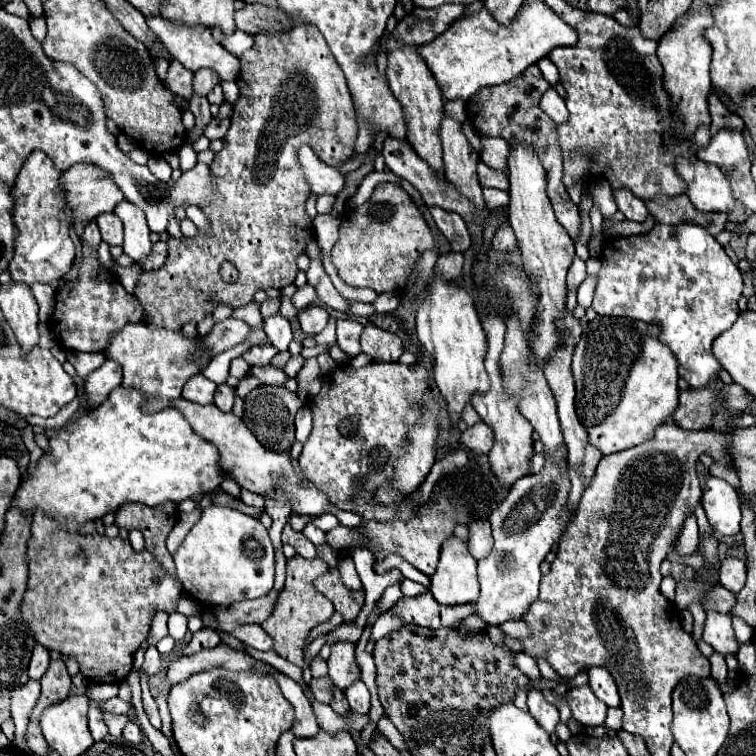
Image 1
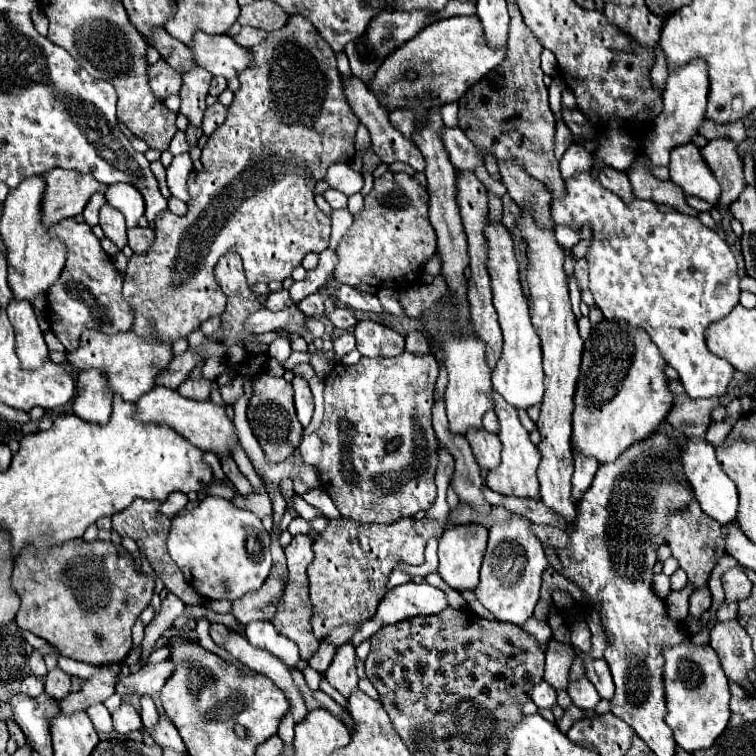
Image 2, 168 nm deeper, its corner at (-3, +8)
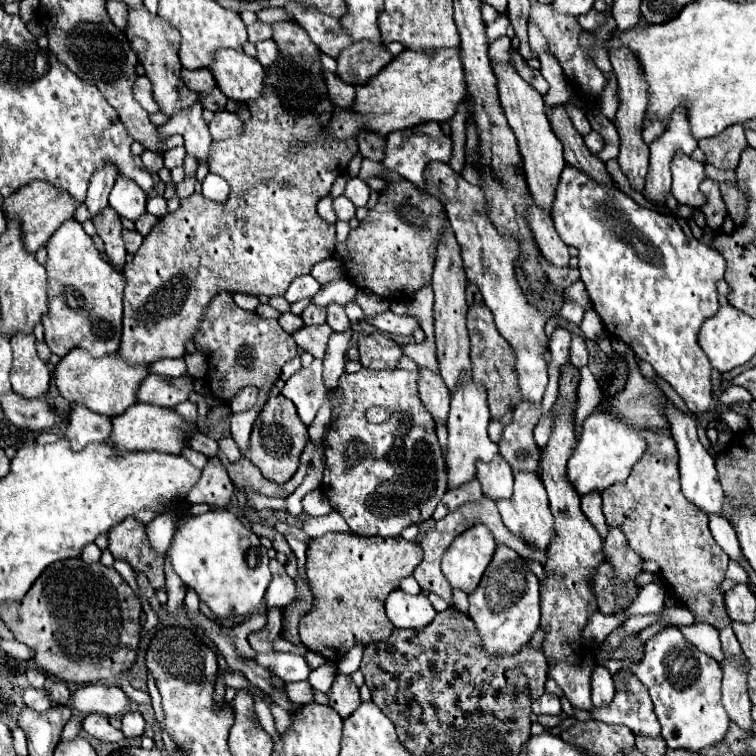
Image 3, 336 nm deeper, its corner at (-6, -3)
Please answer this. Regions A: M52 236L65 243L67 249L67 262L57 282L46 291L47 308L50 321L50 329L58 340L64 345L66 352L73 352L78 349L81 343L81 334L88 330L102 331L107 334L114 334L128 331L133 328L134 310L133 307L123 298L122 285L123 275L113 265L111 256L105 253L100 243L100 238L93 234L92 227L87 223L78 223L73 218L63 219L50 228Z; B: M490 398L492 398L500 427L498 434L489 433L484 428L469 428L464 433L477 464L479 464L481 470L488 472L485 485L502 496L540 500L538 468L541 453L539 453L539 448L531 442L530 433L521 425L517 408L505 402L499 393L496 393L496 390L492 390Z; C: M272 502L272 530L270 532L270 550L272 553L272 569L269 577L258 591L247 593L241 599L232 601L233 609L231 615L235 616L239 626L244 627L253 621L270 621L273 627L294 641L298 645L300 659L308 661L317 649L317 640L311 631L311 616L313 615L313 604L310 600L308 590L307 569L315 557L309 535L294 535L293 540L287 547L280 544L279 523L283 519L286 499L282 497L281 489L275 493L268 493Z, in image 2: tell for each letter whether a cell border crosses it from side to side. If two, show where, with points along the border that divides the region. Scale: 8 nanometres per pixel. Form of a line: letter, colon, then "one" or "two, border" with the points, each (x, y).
A: one
B: two, border (498, 434), (497, 436), (501, 444), (500, 459), (495, 467), (487, 471)
C: two, border (284, 547), (287, 577), (282, 596), (275, 607), (275, 612), (270, 621)

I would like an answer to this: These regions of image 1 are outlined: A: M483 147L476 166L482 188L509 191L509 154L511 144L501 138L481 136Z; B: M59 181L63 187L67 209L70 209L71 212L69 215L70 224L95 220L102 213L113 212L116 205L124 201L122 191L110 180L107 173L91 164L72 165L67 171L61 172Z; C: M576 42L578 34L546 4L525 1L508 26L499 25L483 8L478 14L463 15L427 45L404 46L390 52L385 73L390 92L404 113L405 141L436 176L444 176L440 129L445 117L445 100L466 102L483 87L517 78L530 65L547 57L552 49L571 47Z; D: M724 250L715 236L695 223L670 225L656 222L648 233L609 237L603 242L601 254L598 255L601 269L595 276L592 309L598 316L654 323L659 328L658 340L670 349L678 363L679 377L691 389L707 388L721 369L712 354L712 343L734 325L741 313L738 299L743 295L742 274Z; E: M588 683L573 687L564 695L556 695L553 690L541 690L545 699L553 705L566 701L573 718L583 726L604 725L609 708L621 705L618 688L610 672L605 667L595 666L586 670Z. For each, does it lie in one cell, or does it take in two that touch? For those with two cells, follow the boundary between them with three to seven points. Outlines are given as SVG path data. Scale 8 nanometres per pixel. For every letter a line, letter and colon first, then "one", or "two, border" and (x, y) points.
A: two, border (479, 160), (481, 159), (491, 168), (501, 170), (508, 176)
B: one
C: two, border (417, 46), (416, 54), (430, 71), (444, 100)
D: one
E: two, border (587, 684), (597, 696), (609, 707)

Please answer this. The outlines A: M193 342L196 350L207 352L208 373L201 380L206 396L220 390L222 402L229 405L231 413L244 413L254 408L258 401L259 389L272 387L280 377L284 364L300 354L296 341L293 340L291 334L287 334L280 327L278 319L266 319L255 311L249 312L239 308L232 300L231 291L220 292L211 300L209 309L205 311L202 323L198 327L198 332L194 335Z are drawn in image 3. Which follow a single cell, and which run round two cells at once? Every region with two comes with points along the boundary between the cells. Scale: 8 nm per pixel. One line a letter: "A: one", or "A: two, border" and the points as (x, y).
A: two, border (258, 389), (252, 385), (242, 387), (231, 398), (229, 404)

